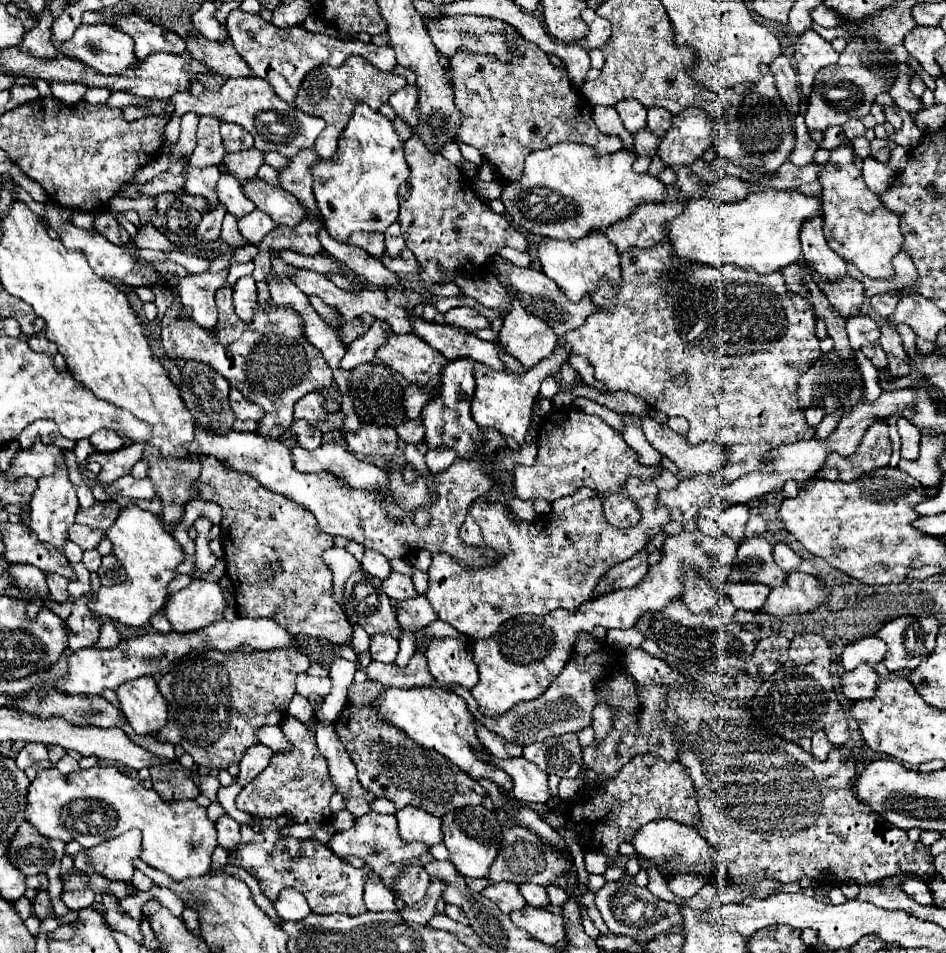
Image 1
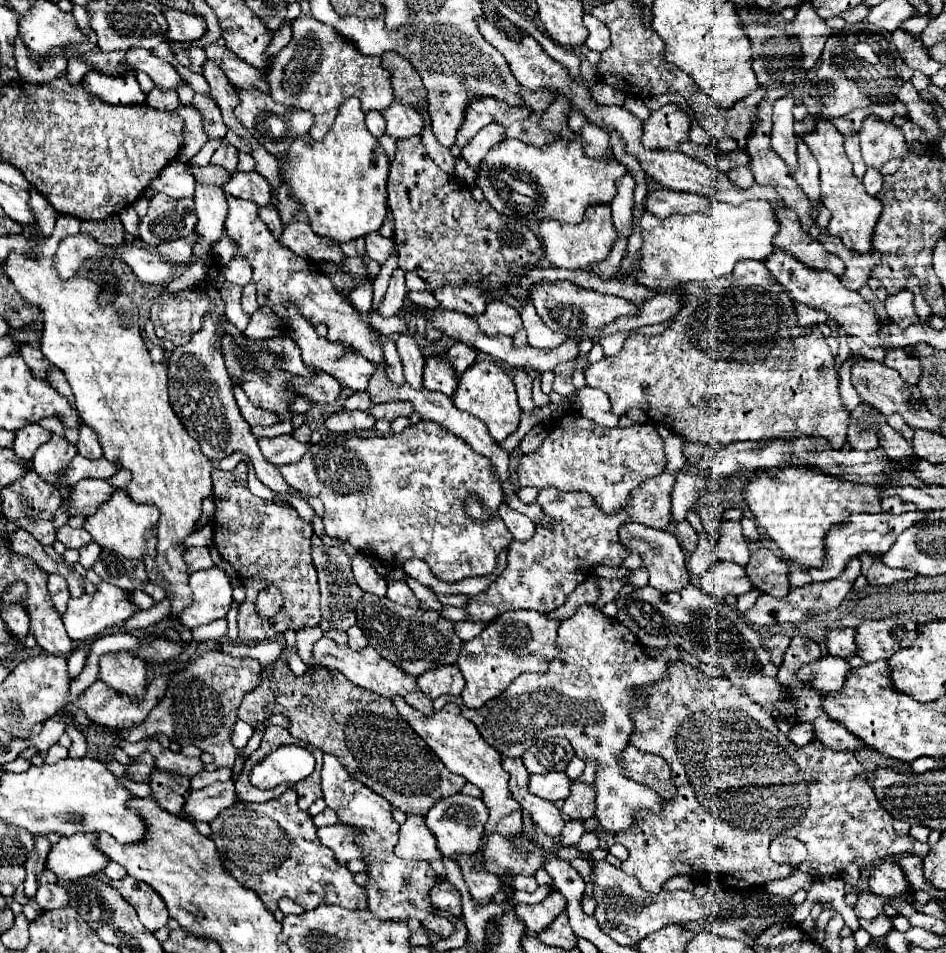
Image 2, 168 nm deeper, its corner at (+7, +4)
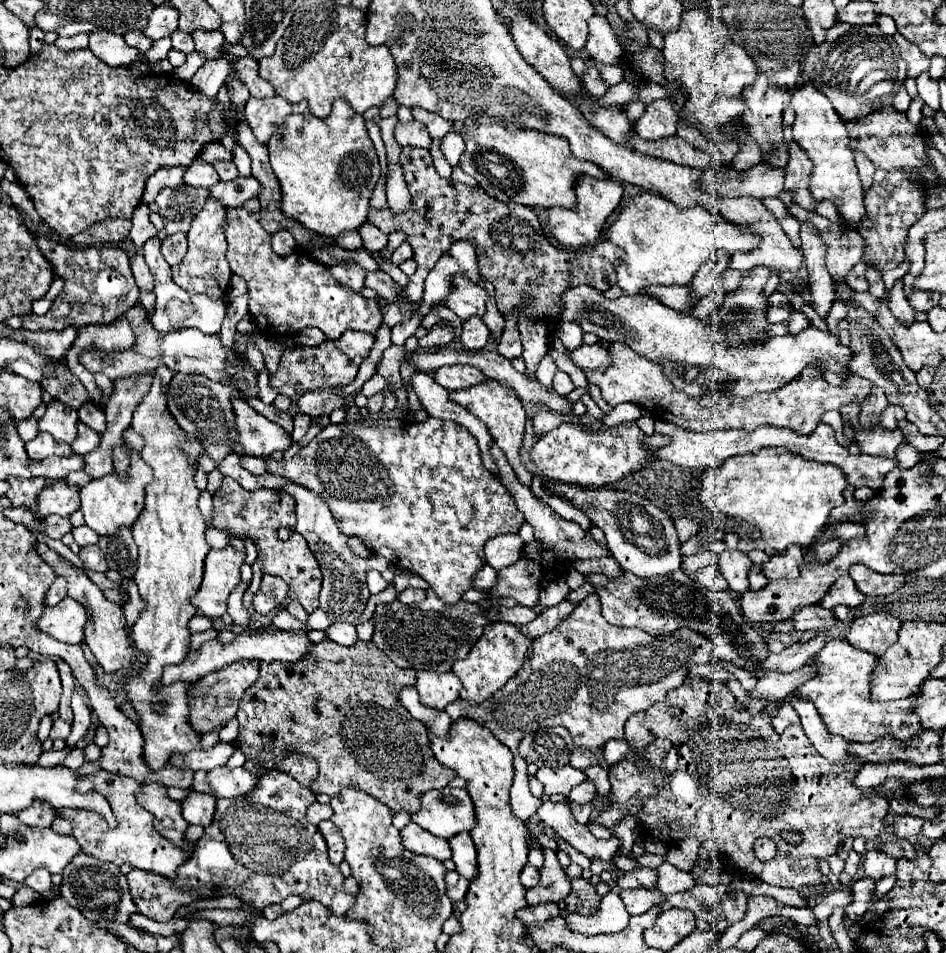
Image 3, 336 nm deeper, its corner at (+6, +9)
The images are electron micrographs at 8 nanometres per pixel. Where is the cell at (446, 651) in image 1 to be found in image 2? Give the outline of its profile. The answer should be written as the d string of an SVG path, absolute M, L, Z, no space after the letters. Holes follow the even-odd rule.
M440 665L436 669L424 671L418 677L418 685L424 693L428 693L428 697L436 699L444 693L452 693L452 695L460 695L466 681L458 669L458 665Z

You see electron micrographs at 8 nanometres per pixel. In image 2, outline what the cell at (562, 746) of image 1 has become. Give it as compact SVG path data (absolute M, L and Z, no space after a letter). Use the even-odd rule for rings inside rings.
M554 737L548 741L534 743L522 755L522 761L528 773L550 773L550 771L566 771L572 757L574 757L574 749L570 741L562 737Z

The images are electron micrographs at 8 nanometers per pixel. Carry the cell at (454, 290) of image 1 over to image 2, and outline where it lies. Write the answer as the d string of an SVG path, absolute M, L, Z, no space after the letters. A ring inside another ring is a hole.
M406 273L406 287L408 291L428 291L428 287L424 285L424 279L420 279L416 273Z

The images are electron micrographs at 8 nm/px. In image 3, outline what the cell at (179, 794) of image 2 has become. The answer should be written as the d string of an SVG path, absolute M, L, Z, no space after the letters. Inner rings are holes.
M191 792L183 804L183 818L189 824L199 824L199 826L209 826L213 822L213 812L215 812L215 798L209 794L199 794Z

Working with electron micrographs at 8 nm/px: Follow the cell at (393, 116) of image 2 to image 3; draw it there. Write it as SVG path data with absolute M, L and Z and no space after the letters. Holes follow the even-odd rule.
M399 122L395 128L395 140L401 146L417 146L417 148L425 148L425 150L429 150L431 142L433 142L425 124L419 124L419 122L411 122L411 124Z

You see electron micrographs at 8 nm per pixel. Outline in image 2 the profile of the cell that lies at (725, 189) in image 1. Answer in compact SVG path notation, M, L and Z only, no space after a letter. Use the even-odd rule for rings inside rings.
M746 167L732 169L732 171L728 173L728 177L730 177L730 181L732 181L734 185L738 185L738 187L742 187L742 189L748 189L748 187L754 183L754 177L752 177L750 169L746 169Z

